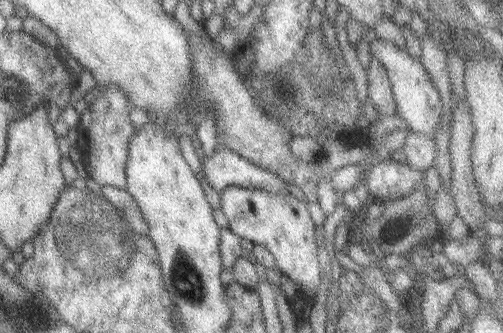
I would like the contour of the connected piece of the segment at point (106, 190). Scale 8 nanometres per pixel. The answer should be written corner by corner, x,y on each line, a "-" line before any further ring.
112,186
100,187
99,193
108,203
115,205
123,217
123,220
130,226
129,230
135,234
143,234
147,236
147,228
143,217
136,202
129,196
124,189
118,189

